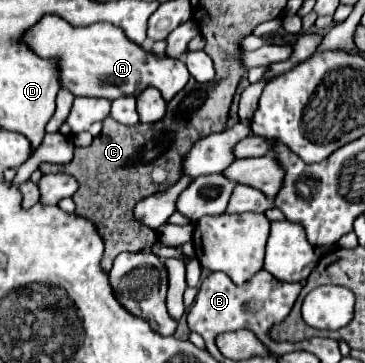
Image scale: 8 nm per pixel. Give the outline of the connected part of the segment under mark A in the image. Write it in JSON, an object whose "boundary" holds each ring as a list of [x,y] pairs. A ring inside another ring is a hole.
{"boundary":[[[43,16],[43,20],[35,24],[25,38],[25,44],[41,58],[59,60],[61,86],[69,88],[75,96],[115,100],[119,96],[139,96],[147,86],[153,86],[169,102],[189,80],[189,70],[183,60],[171,56],[159,58],[131,42],[121,28],[107,22],[73,28],[59,16]]]}

